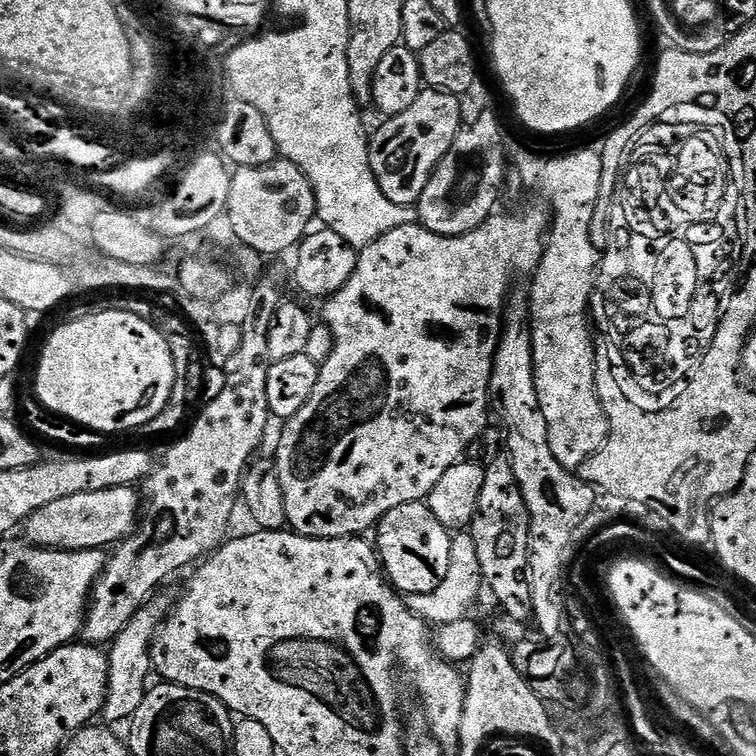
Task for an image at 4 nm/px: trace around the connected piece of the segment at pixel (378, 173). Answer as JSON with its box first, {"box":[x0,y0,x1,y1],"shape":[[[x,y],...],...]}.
{"box":[368,87,462,206],"shape":[[[425,87],[418,98],[414,98],[414,103],[402,110],[402,114],[387,117],[383,121],[384,125],[376,133],[371,133],[368,161],[382,194],[386,194],[390,202],[412,206],[419,201],[438,162],[442,162],[454,138],[460,133],[460,104],[462,100],[459,96]]]}

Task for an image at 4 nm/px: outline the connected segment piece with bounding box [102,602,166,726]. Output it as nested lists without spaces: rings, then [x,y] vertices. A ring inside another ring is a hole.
[[[149,602],[126,622],[124,629],[117,634],[112,643],[107,645],[108,654],[108,693],[104,699],[102,720],[105,725],[119,722],[122,719],[131,720],[132,715],[142,706],[142,698],[149,687],[154,669],[152,667],[152,640],[156,631],[166,619],[166,608],[157,602]]]

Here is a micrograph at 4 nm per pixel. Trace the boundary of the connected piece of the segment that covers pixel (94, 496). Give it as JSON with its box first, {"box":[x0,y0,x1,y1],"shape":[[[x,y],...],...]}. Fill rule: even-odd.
{"box":[22,487,142,552],"shape":[[[135,487],[94,490],[86,494],[70,494],[66,498],[58,498],[58,502],[50,502],[42,506],[42,510],[38,510],[29,520],[24,521],[22,532],[28,535],[25,536],[27,543],[34,544],[37,548],[57,548],[63,552],[104,550],[119,544],[121,540],[127,540],[133,532],[137,531],[141,516],[142,496]]]}

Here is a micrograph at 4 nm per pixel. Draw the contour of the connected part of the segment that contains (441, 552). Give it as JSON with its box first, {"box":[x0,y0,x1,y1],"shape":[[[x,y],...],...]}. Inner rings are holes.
{"box":[374,502,453,594],"shape":[[[410,502],[406,506],[394,506],[394,510],[382,517],[374,535],[379,563],[397,593],[430,594],[441,585],[450,568],[450,544],[453,533],[446,526],[442,526],[438,518],[434,518],[427,503]]]}

